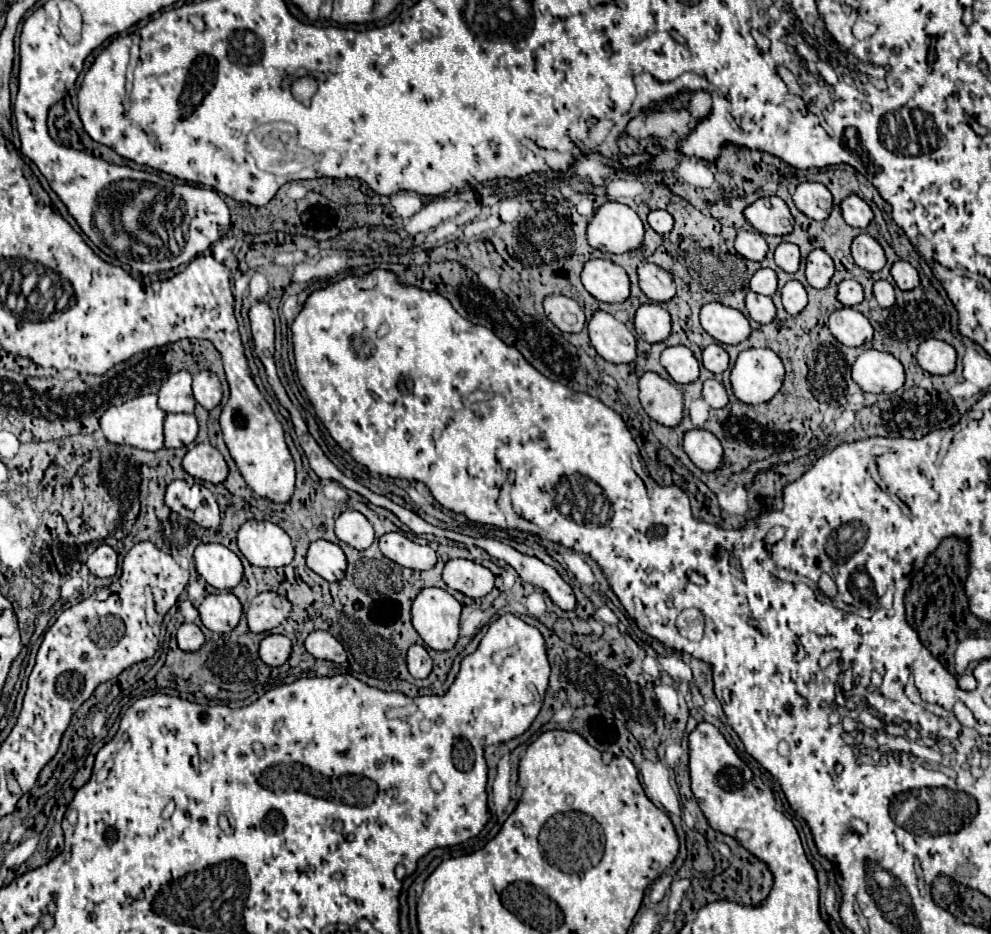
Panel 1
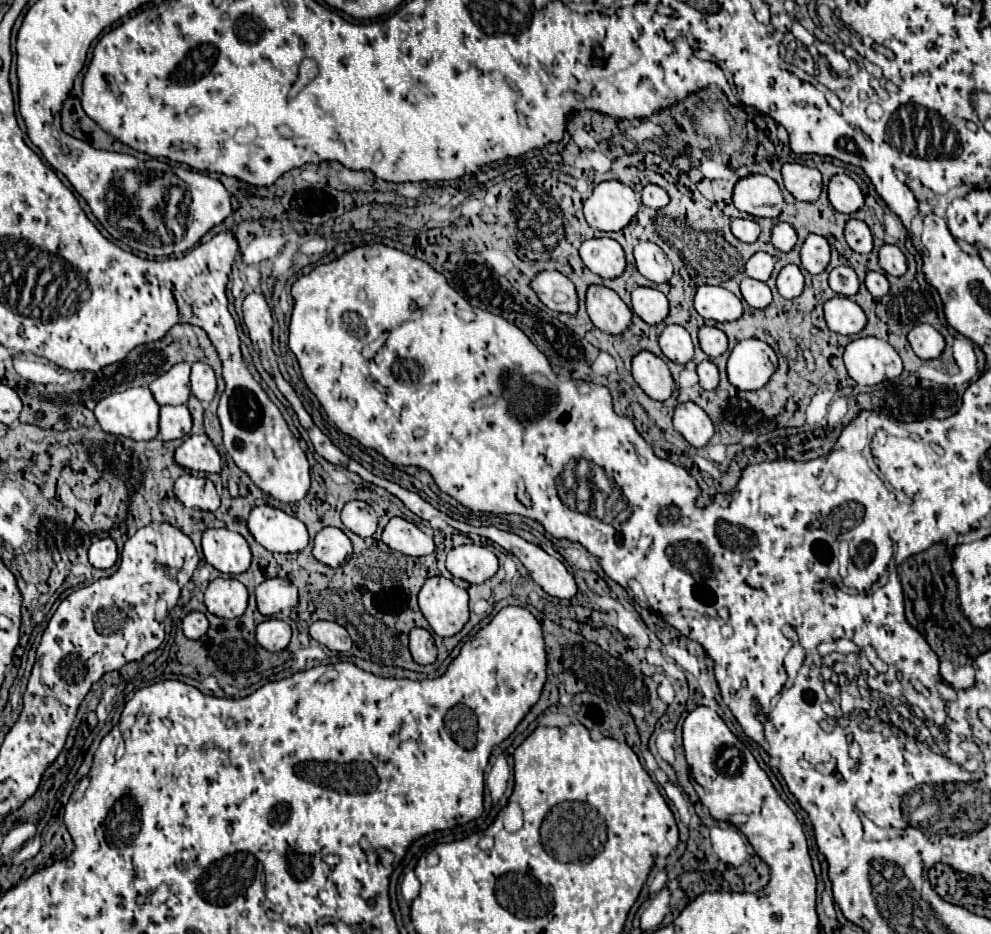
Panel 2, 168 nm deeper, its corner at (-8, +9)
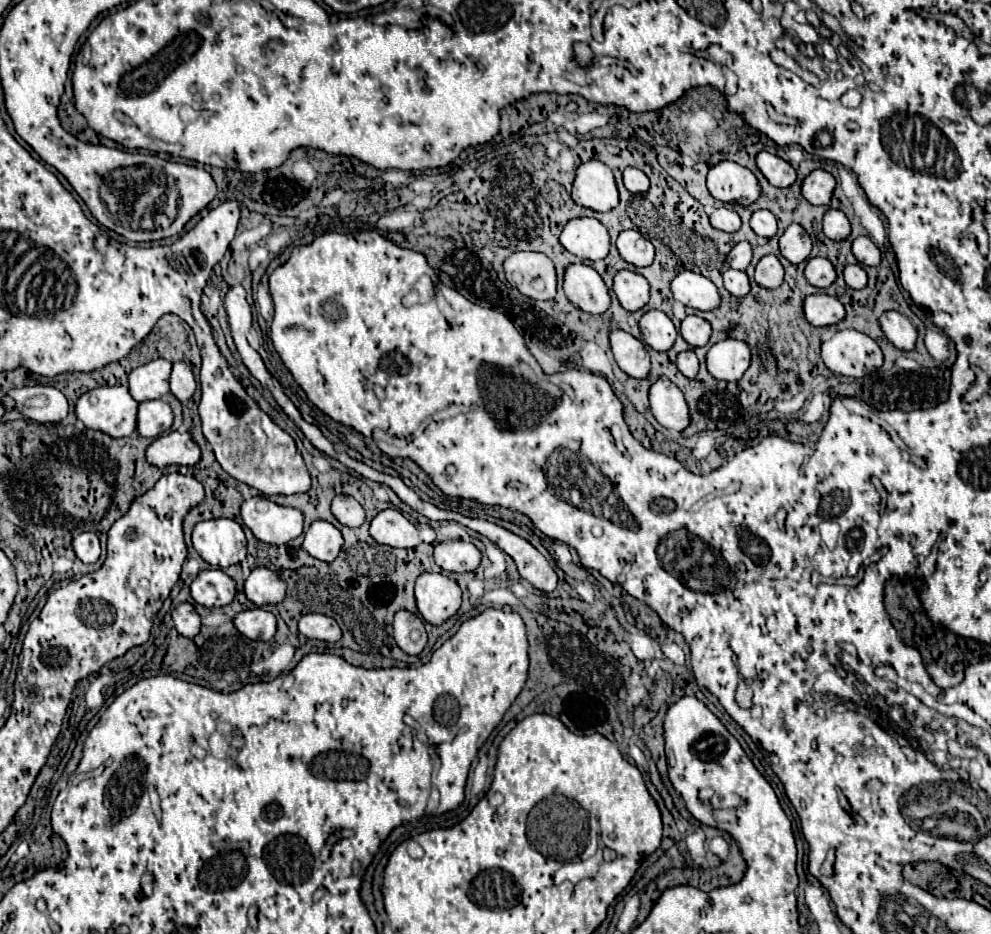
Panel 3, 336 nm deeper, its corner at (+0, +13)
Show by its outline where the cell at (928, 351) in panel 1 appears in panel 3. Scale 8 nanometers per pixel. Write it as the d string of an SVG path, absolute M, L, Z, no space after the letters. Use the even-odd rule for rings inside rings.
M888 311L880 317L880 325L884 335L888 337L890 343L894 343L902 351L912 351L918 341L918 331L910 323L908 317L900 315L898 311Z

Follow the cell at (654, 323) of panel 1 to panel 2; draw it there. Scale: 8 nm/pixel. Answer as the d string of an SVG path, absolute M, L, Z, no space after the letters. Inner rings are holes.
M636 287L632 291L632 311L648 325L656 325L668 315L668 299L654 287Z

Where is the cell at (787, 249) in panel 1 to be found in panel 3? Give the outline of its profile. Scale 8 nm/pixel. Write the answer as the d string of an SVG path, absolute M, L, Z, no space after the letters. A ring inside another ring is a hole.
M756 211L750 219L750 227L756 235L760 237L774 237L776 231L778 231L778 223L776 223L776 217L770 213L770 211Z

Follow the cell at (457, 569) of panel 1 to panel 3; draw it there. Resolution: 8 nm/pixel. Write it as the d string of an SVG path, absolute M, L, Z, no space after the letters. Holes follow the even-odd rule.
M446 541L438 543L434 547L434 559L436 565L440 565L444 571L452 573L468 573L474 571L480 565L482 553L474 543L466 541Z

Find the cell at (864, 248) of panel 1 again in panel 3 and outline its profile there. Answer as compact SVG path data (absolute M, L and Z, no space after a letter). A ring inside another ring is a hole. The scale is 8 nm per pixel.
M830 209L824 215L824 235L826 237L830 237L834 241L844 241L850 237L850 231L852 231L852 225L842 211Z

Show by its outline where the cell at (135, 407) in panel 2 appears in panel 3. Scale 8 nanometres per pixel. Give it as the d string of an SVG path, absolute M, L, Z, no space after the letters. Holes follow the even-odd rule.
M114 385L114 387L98 387L88 393L84 393L76 403L76 417L88 427L108 433L110 437L130 437L136 433L136 411L138 411L136 399L132 399L126 385Z

